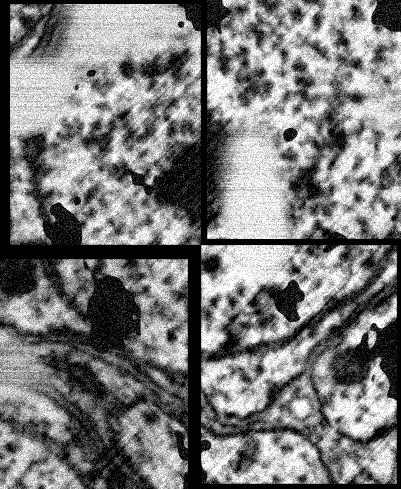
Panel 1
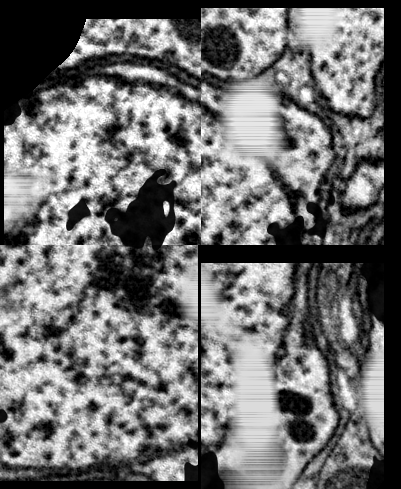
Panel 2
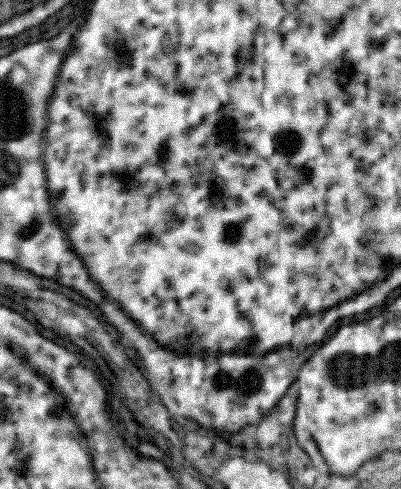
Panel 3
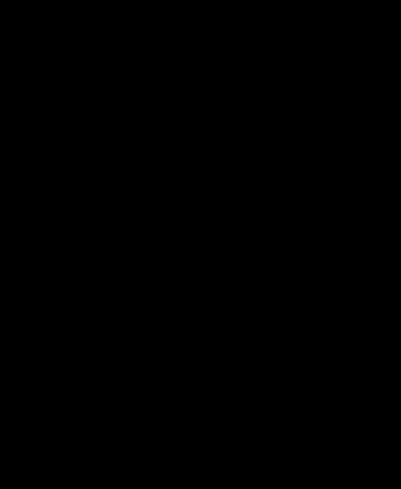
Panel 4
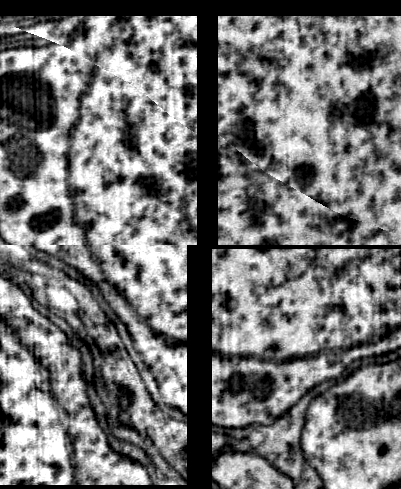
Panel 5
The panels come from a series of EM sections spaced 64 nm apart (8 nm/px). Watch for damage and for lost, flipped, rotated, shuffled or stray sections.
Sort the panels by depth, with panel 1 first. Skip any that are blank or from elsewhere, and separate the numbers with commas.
1, 2, 5, 3

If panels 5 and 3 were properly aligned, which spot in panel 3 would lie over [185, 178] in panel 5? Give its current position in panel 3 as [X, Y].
[162, 169]

